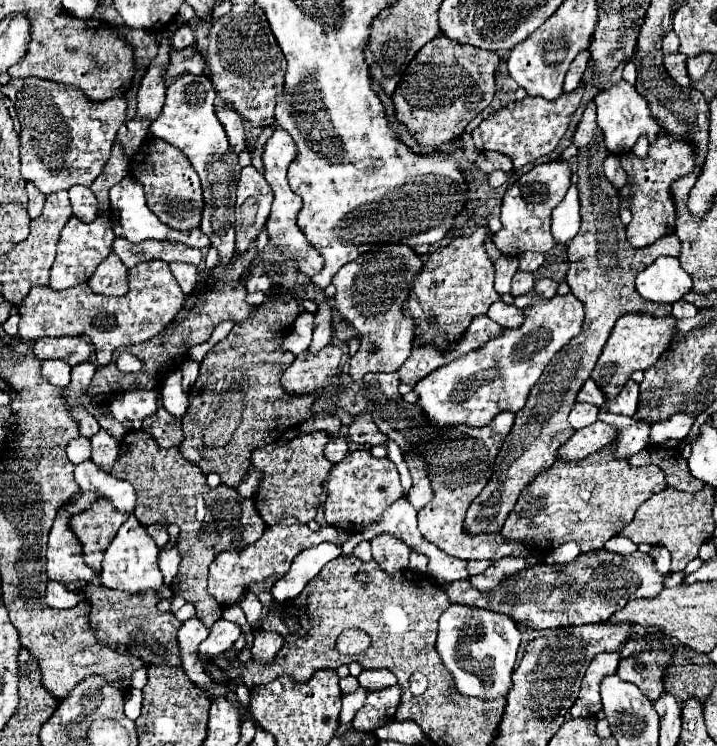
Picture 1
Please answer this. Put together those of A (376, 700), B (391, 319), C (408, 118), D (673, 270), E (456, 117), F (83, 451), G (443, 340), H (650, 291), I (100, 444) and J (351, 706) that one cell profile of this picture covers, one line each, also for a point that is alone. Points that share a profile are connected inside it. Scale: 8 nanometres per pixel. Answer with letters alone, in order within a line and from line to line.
A
B
C E
D H
F
G
I
J

